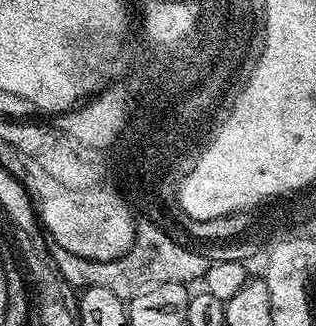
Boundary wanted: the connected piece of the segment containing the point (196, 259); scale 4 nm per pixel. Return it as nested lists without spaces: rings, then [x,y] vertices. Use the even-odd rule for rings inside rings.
[[[153,219],[140,222],[139,232],[133,238],[133,245],[119,259],[101,261],[101,269],[105,269],[105,281],[101,277],[85,277],[85,281],[77,281],[74,290],[84,291],[91,287],[104,287],[107,291],[112,291],[118,295],[118,289],[125,289],[129,293],[126,302],[134,301],[139,295],[143,295],[149,289],[154,289],[160,285],[182,282],[200,282],[209,269],[211,262],[203,255],[191,251],[188,244],[182,243],[178,238],[167,235],[161,230],[160,224]],[[121,269],[121,273],[117,273]]]

